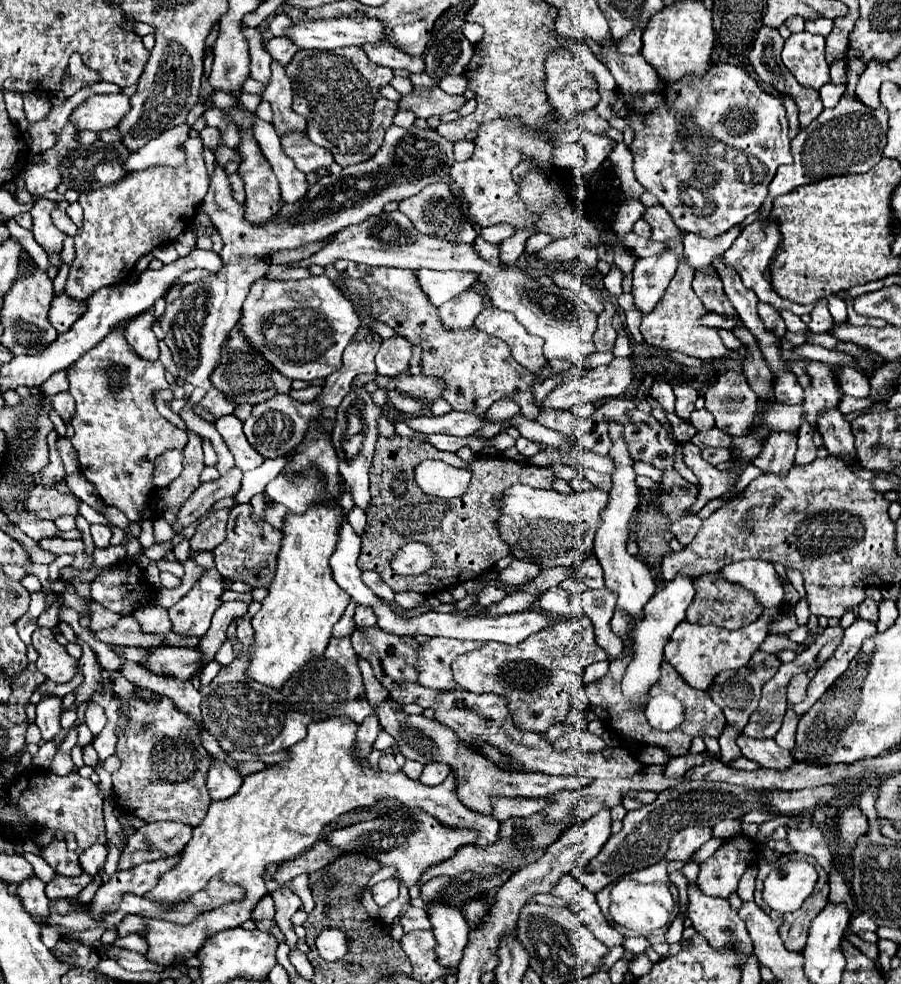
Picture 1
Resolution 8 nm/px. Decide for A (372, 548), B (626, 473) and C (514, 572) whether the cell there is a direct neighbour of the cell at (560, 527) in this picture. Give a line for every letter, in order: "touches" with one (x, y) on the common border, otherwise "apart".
A: touches (499, 512)
B: touches (599, 521)
C: touches (529, 561)

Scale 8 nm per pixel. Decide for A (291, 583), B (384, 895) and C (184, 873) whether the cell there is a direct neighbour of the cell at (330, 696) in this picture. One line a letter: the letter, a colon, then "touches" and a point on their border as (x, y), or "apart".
A: touches (293, 674)
B: apart
C: touches (324, 719)

